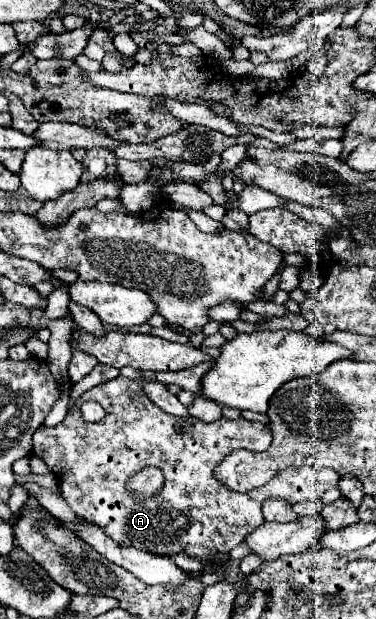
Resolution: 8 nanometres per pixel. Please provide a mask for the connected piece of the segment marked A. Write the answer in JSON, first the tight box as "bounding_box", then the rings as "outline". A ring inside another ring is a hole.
{"bounding_box":[32,376,340,560],"outline":[[[118,376],[114,380],[108,380],[108,382],[102,382],[94,388],[90,388],[88,392],[84,392],[76,400],[76,404],[72,406],[68,416],[58,426],[52,426],[52,428],[42,426],[32,434],[32,452],[38,458],[42,458],[50,466],[50,470],[56,474],[56,478],[60,480],[62,498],[80,518],[84,518],[92,524],[98,524],[108,536],[112,536],[112,540],[118,540],[118,544],[134,546],[138,550],[146,550],[150,554],[162,554],[162,556],[184,552],[184,554],[188,554],[192,558],[200,558],[200,560],[212,560],[218,554],[230,552],[254,528],[258,528],[262,524],[262,502],[264,500],[280,498],[288,504],[306,502],[306,500],[320,500],[326,490],[330,490],[338,484],[340,476],[334,470],[312,468],[312,466],[286,468],[286,470],[278,472],[262,488],[250,490],[246,494],[234,492],[214,478],[216,466],[230,452],[234,452],[238,448],[264,452],[264,450],[268,450],[270,444],[272,444],[272,434],[270,434],[268,424],[250,422],[246,418],[228,420],[224,416],[216,422],[210,422],[210,424],[202,422],[198,418],[192,418],[192,416],[176,418],[176,416],[160,410],[144,394],[138,380],[130,380],[124,376]],[[86,400],[96,400],[106,410],[106,418],[96,422],[96,424],[84,422],[84,418],[80,414],[80,406]],[[176,422],[184,426],[184,434],[178,434],[174,430]],[[146,466],[160,468],[164,472],[164,478],[166,478],[164,490],[156,496],[156,500],[138,500],[134,494],[130,494],[126,490],[128,478]]]}

